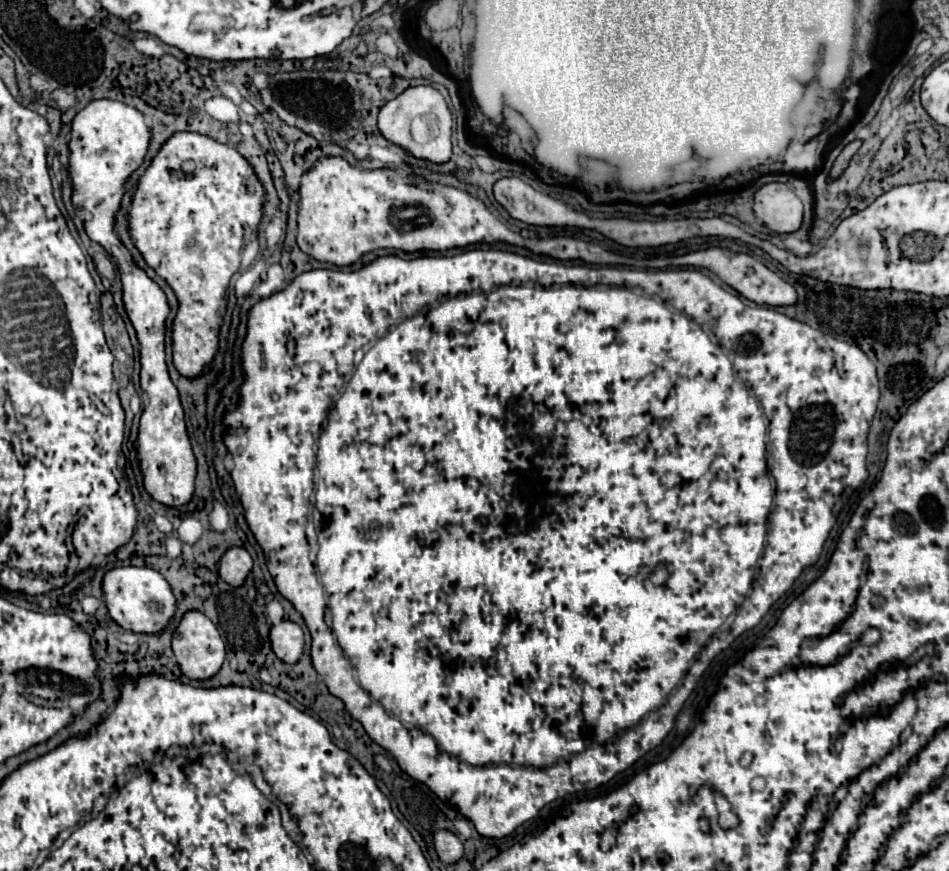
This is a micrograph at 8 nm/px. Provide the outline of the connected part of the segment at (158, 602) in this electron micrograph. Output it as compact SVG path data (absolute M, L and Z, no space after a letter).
M118 566L102 576L102 592L108 614L124 630L158 634L174 616L176 600L168 582L152 568L146 566Z

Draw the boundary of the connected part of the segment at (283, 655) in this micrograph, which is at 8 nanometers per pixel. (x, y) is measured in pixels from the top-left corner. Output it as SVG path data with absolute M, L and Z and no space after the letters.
M284 620L270 628L270 644L282 662L294 664L304 652L304 632L298 624Z

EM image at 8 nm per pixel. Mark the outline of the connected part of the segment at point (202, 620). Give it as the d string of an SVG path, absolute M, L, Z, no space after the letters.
M198 610L184 612L180 624L176 626L176 630L172 634L172 650L178 660L180 670L192 680L206 680L206 678L214 676L220 670L220 664L224 662L224 642L220 638L216 626L212 624L212 620L208 620Z

